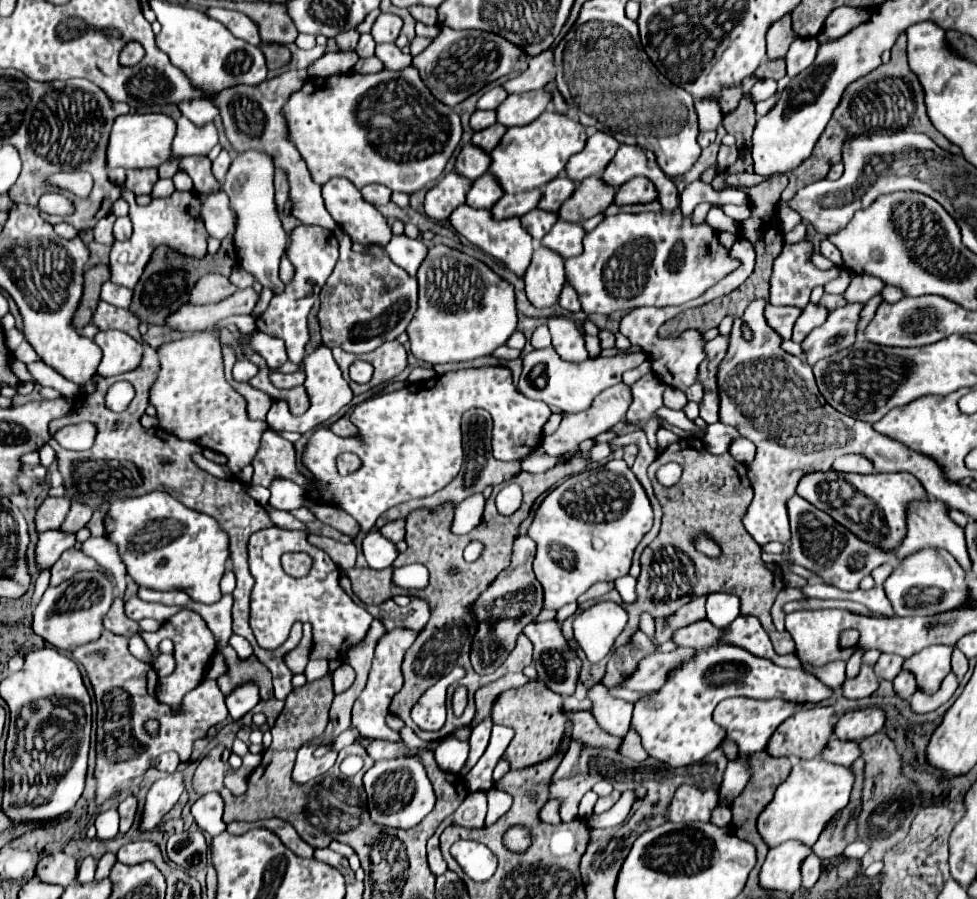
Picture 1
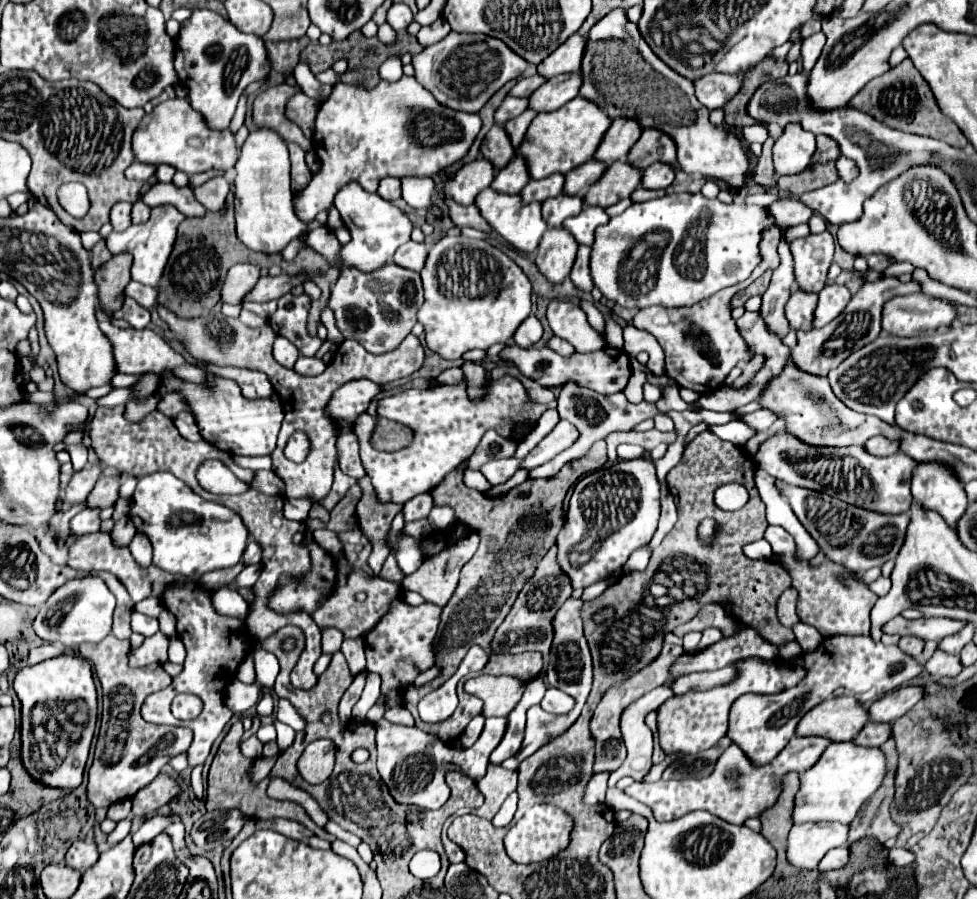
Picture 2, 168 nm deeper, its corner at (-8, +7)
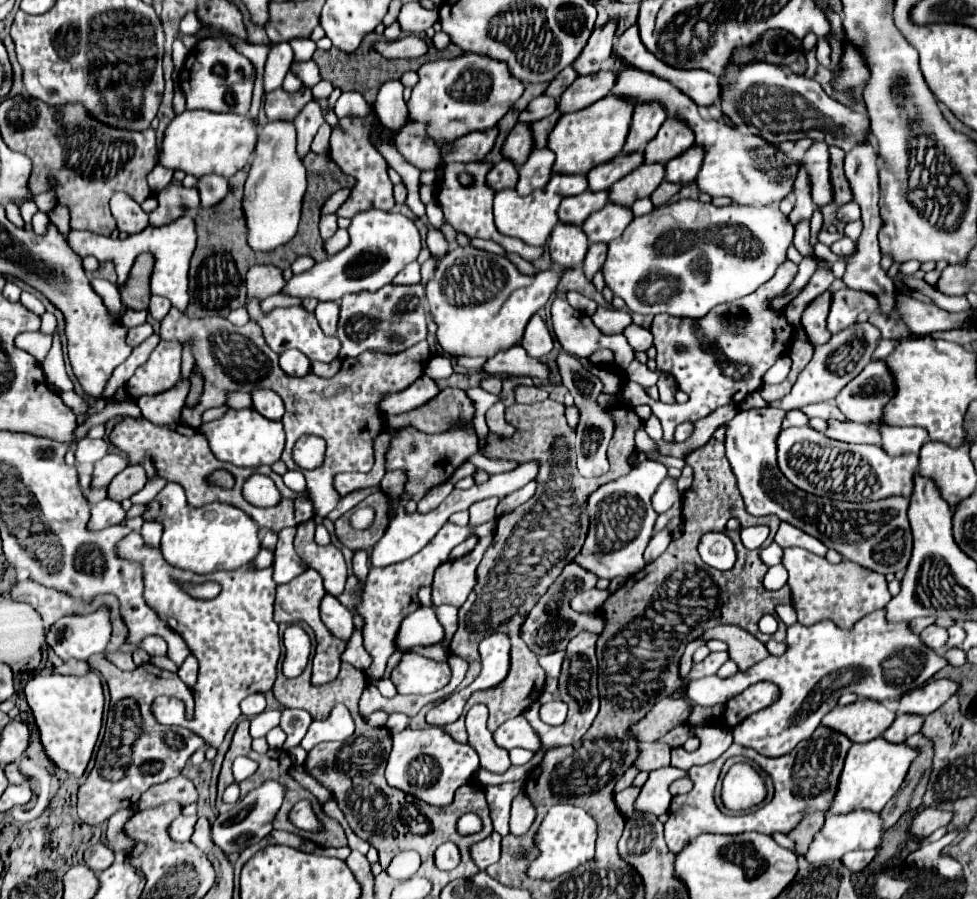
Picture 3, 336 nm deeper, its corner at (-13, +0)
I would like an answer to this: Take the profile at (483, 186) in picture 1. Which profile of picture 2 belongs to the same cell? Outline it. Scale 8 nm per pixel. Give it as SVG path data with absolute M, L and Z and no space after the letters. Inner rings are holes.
M515 156L509 166L505 166L503 170L497 172L497 178L493 180L493 190L501 190L505 194L519 194L523 190L523 186L531 180L529 176L529 168L527 168L527 162L525 158L521 156Z

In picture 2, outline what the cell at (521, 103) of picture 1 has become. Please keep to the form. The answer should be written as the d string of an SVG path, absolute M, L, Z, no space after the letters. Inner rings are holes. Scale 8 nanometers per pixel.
M581 72L553 76L545 82L545 86L541 86L541 90L537 90L537 94L529 96L529 102L533 102L531 108L537 112L559 110L563 104L567 104L579 94L581 84L583 84Z

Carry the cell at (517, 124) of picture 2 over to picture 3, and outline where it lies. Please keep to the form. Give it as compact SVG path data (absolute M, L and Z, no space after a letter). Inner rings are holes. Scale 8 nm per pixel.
M552 113L552 115L544 117L542 121L530 123L532 137L534 137L534 147L536 147L536 149L542 149L542 147L546 147L546 137L548 137L548 133L552 131L552 127L556 125L558 117L560 117L560 113Z

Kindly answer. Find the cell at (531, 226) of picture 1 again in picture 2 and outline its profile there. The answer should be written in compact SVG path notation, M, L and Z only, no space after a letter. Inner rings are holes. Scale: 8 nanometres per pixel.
M559 194L543 202L543 218L549 226L561 226L563 220L577 216L583 210L583 196Z

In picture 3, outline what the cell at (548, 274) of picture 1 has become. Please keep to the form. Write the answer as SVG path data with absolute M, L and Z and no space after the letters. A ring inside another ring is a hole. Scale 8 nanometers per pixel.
M558 223L548 239L550 259L562 269L574 269L584 261L588 245L590 243L580 227Z

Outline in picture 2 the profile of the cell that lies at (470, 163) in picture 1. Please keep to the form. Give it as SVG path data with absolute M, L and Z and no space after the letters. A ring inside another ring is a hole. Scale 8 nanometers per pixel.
M495 124L487 132L487 136L481 144L481 154L485 158L489 158L497 166L497 170L505 168L509 164L509 160L515 156L515 148L511 144L511 138L509 138L509 134L505 134L505 128L501 124Z

